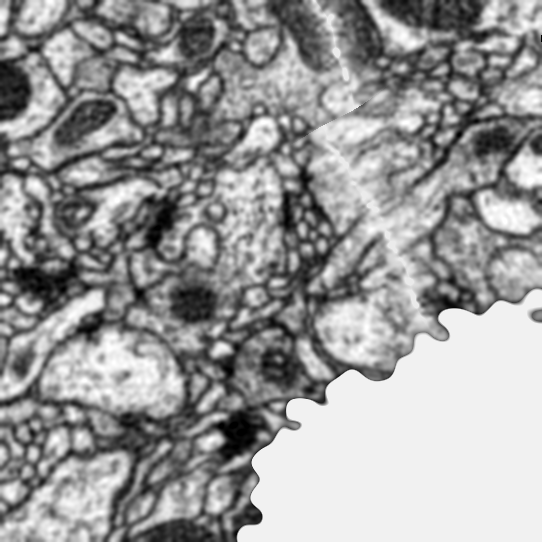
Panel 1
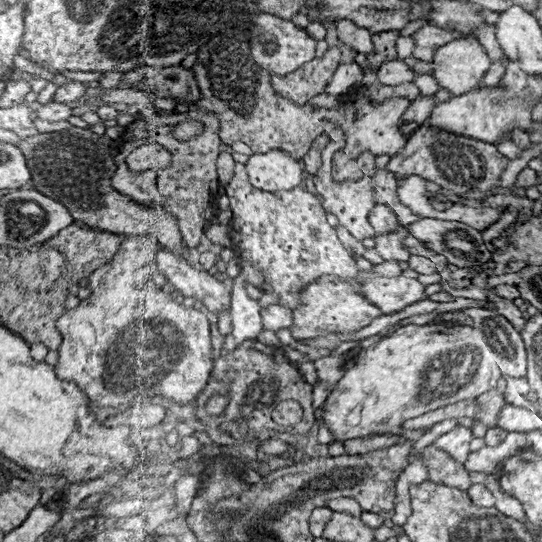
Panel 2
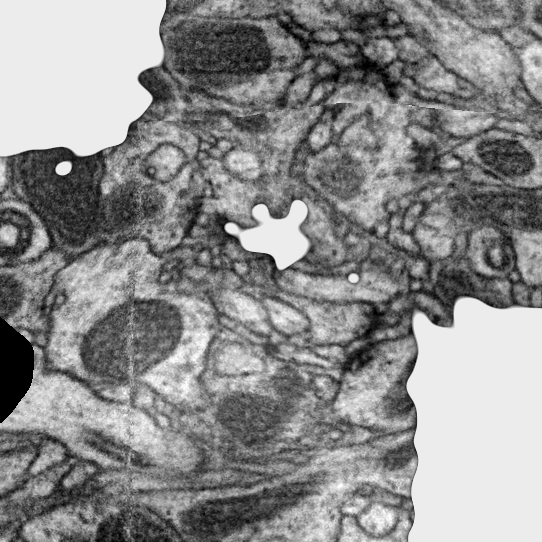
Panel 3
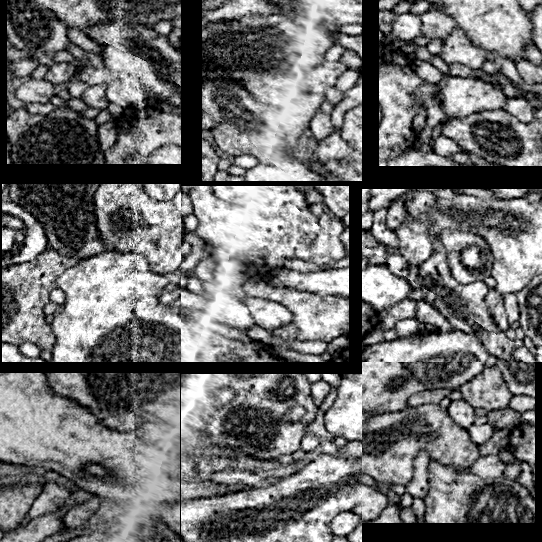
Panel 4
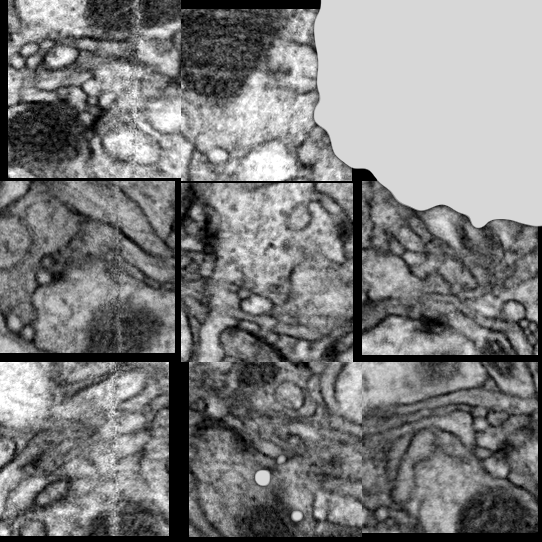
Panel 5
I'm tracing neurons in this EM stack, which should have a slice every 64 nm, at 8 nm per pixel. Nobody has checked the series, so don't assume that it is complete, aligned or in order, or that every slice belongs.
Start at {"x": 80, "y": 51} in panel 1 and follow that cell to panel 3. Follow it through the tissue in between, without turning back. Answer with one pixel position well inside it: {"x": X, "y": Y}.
{"x": 430, "y": 75}

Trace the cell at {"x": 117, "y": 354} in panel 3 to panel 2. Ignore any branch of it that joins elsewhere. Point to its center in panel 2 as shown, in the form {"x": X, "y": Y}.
{"x": 121, "y": 342}

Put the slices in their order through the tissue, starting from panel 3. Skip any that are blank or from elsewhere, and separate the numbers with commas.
3, 4, 2, 5, 1

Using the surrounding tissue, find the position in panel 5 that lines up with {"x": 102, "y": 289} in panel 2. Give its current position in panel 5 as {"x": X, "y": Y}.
{"x": 71, "y": 267}

